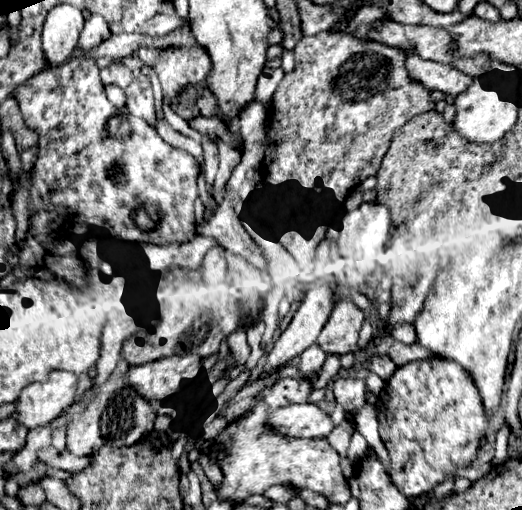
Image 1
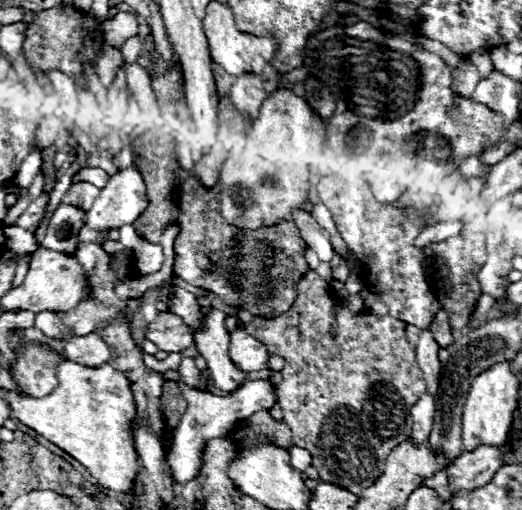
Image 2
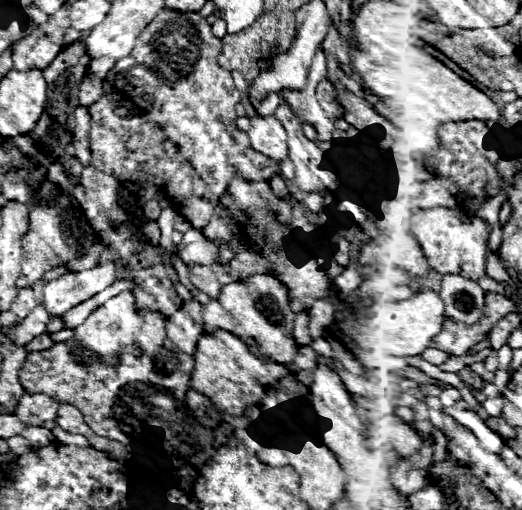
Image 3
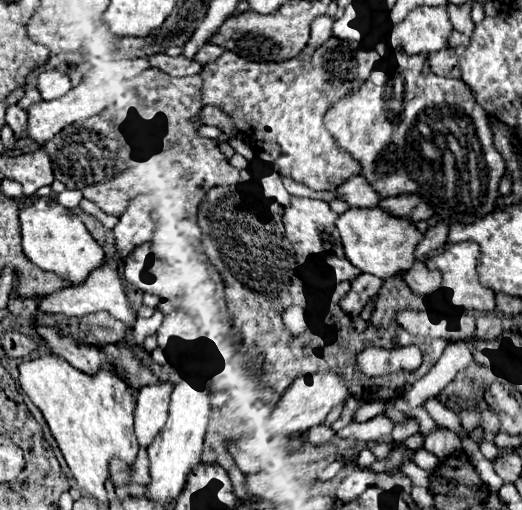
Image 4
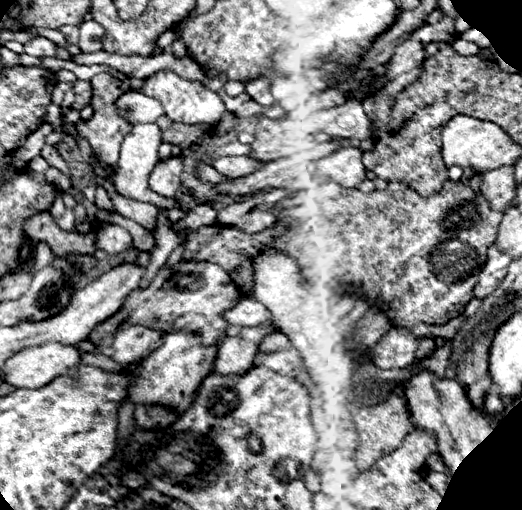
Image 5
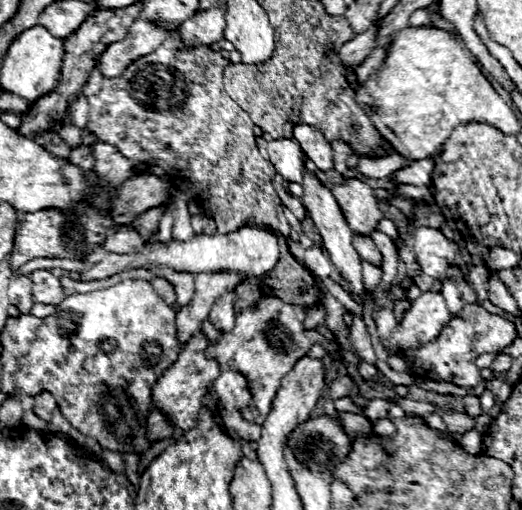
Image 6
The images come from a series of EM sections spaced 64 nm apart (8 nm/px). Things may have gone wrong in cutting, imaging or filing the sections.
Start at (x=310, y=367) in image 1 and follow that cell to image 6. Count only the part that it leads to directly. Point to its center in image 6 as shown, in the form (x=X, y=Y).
(x=369, y=252)

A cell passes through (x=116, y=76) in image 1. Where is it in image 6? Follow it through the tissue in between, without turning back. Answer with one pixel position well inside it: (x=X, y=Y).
(x=21, y=296)

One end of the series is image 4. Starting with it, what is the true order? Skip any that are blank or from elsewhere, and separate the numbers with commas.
4, 2, 3, 5, 6, 1

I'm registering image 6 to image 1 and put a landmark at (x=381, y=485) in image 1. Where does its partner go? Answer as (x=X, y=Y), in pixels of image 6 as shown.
(x=517, y=277)

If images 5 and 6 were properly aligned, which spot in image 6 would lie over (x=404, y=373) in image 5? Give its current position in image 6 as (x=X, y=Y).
(x=71, y=193)

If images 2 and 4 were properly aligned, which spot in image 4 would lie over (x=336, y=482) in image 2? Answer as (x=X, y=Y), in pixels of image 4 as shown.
(x=58, y=164)

